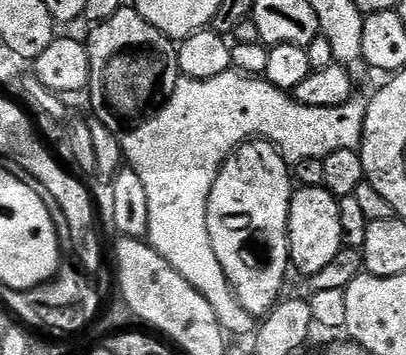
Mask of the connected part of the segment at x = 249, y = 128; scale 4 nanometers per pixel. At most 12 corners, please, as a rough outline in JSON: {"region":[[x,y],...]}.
{"region":[[237,71],[181,77],[121,137],[147,244],[230,338],[237,301],[207,199],[240,145],[290,163],[357,149],[366,102],[300,105]]}

